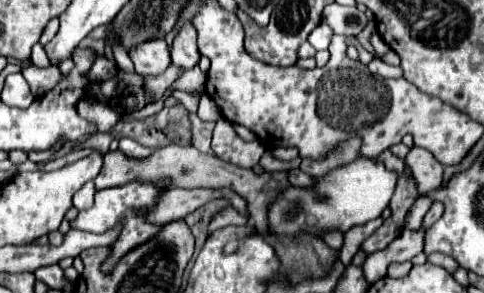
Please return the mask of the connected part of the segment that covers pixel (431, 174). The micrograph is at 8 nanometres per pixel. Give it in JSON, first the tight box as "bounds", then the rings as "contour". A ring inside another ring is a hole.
{"bounds":[406,147,442,195],"contour":[[[412,147],[406,155],[406,165],[412,169],[412,175],[418,181],[420,195],[442,185],[442,163],[436,161],[430,151]]]}

